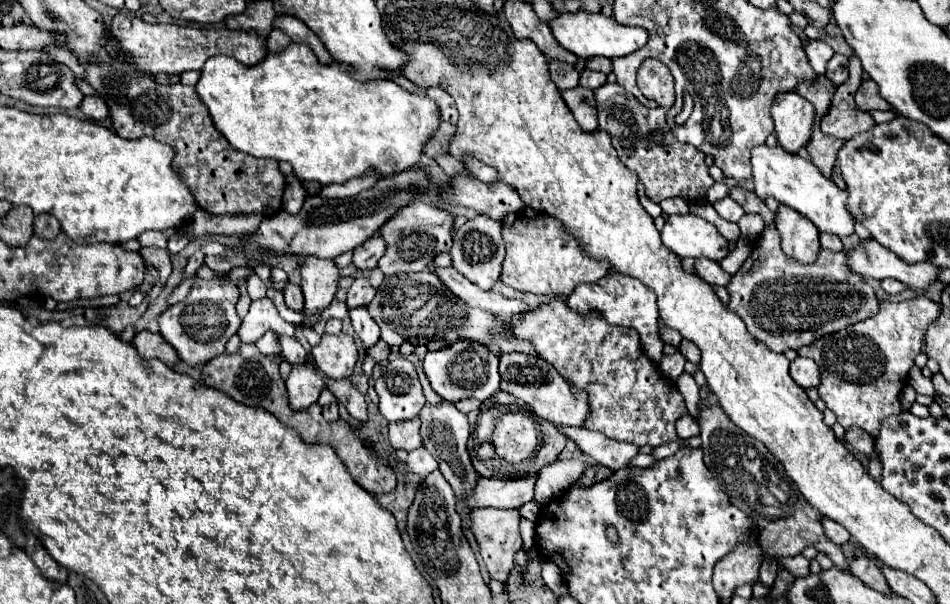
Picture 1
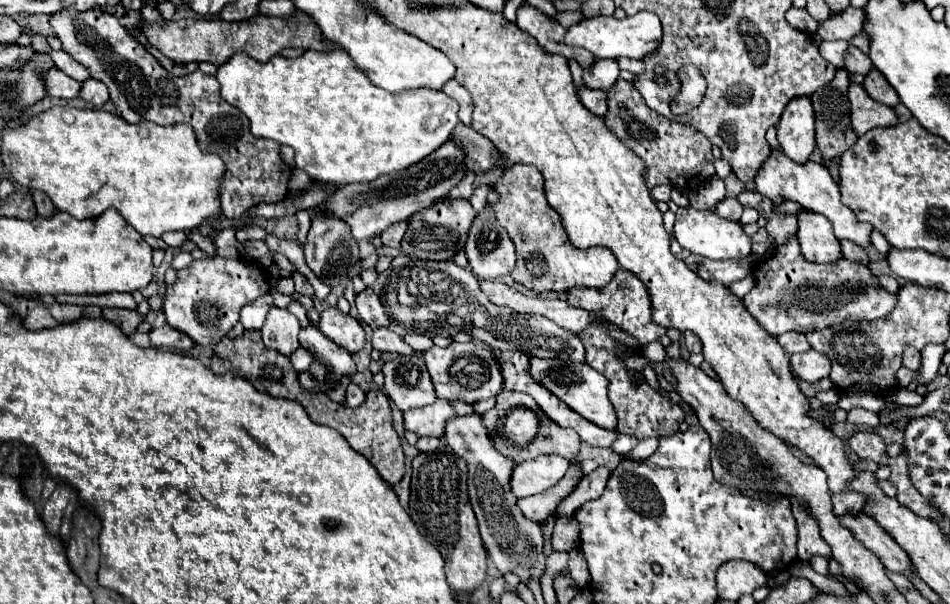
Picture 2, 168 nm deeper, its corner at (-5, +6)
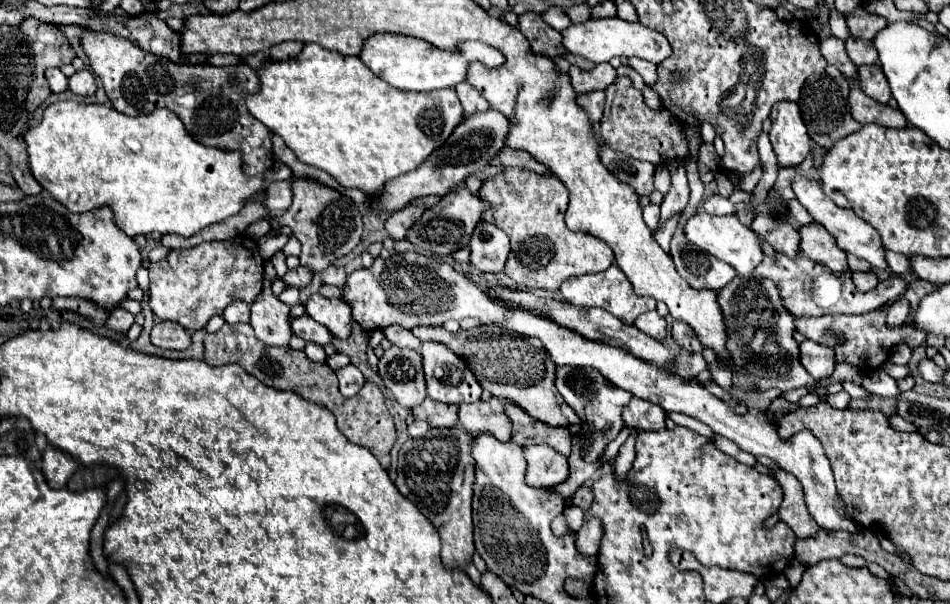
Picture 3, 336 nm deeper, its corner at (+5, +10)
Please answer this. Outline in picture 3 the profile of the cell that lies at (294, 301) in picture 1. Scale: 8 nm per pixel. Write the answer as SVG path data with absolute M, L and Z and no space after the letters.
M298 266L296 270L288 270L284 276L286 286L294 286L294 288L306 288L312 282L312 272L306 270L304 266Z

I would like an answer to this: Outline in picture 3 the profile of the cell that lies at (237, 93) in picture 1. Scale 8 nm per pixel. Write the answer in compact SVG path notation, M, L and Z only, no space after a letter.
M306 44L304 50L296 56L296 58L290 58L290 60L266 60L262 62L260 68L256 68L256 74L258 74L258 80L260 80L260 88L256 94L246 94L246 106L248 106L248 112L260 120L268 130L272 130L274 134L278 134L286 146L296 154L296 158L304 164L310 164L310 166L316 166L324 172L328 172L330 176L334 176L342 186L346 188L358 188L366 194L376 194L378 190L382 190L382 186L408 172L408 170L414 170L430 152L434 152L438 146L442 146L446 142L446 138L452 134L452 130L456 128L456 124L460 124L460 120L464 118L462 114L462 108L460 108L460 102L456 98L456 92L450 88L450 90L432 90L428 94L408 94L408 92L402 92L402 90L396 90L392 86L388 86L386 82L382 82L380 78L376 78L362 62L358 56L342 56L340 52L334 52L334 50L324 50L322 46L316 46L316 44Z

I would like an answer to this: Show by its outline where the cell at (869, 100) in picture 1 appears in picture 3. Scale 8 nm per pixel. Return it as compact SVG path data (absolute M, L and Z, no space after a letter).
M870 64L870 66L860 66L858 68L858 86L870 98L874 98L874 100L878 100L882 104L886 104L890 100L888 82L886 82L884 72L880 70L878 64Z

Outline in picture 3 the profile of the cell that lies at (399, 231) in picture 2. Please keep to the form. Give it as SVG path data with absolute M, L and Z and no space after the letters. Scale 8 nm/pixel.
M406 206L398 212L392 212L384 224L384 230L390 234L392 240L402 240L406 236L406 230L412 226L412 222L420 218L422 212L424 208L418 208L418 206Z

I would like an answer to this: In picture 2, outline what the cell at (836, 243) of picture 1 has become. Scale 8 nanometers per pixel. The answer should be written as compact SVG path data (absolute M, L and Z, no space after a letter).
M840 242L842 244L842 252L844 252L844 258L848 260L854 260L854 262L862 262L864 266L868 266L868 254L864 248L860 246L854 246L854 242Z

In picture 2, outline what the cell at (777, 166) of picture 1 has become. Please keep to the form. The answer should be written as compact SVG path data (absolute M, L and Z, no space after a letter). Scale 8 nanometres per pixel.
M772 150L768 162L762 166L762 170L758 172L756 176L756 188L762 196L766 198L776 198L776 196L784 196L786 200L794 200L798 204L802 204L808 212L816 212L816 214L822 214L826 216L830 222L832 222L832 228L834 228L834 236L838 240L850 240L862 248L870 246L870 234L874 230L874 226L866 224L866 222L858 222L856 214L844 206L840 202L840 190L838 190L838 184L832 180L830 172L826 170L826 166L822 164L816 164L816 162L806 162L806 164L798 164L798 162L792 162L790 158L786 158L780 150Z

